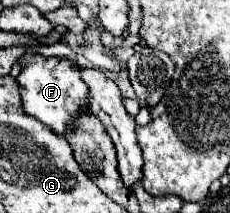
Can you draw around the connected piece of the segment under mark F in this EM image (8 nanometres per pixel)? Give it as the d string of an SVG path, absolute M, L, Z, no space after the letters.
M27 54L19 60L21 74L17 76L19 92L23 98L23 110L35 116L45 126L55 130L55 134L65 136L71 132L71 120L81 108L87 106L87 86L79 78L75 62L65 58L43 58L39 54Z

